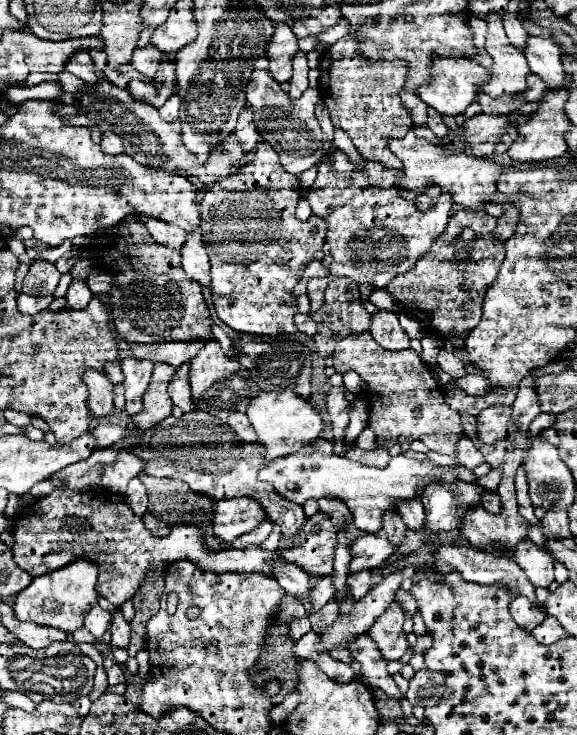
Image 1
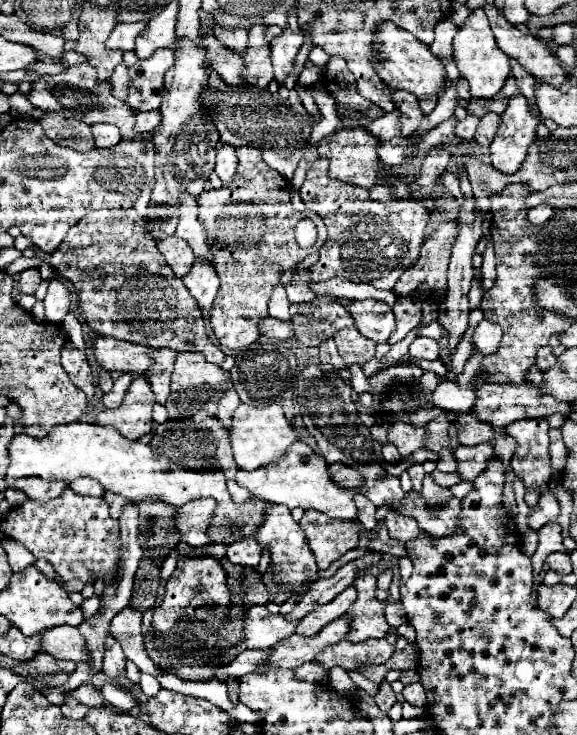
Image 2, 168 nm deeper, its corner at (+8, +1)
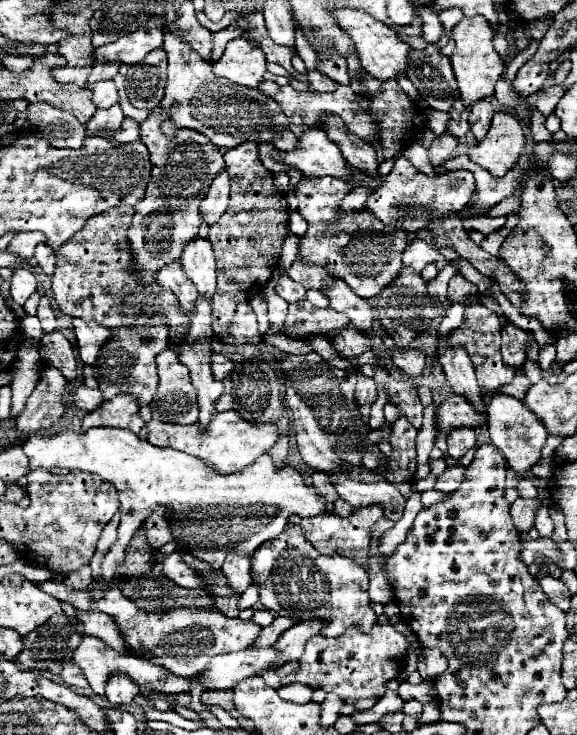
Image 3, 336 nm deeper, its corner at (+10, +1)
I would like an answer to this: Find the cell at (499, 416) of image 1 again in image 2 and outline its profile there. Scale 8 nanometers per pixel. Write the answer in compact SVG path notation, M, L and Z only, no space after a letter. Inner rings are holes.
M474 412L458 416L456 428L460 444L464 446L476 446L480 442L490 442L494 438L492 424L482 424L482 420Z

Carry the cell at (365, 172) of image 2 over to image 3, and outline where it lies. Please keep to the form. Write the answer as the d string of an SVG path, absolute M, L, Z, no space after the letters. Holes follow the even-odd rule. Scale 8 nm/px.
M320 128L304 130L298 138L296 150L274 154L272 158L276 162L284 162L288 170L300 170L308 178L334 176L348 180L352 176L340 148L330 142L326 132Z

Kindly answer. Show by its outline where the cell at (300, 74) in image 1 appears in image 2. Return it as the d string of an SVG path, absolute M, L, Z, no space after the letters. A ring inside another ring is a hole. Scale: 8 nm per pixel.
M296 10L288 14L288 28L280 38L272 40L272 64L274 64L274 78L282 86L284 78L294 70L294 58L302 46L304 32L300 32Z

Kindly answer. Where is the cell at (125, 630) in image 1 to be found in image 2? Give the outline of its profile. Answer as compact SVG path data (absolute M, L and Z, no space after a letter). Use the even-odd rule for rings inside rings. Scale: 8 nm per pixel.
M108 636L106 640L106 654L104 654L104 672L110 676L110 678L118 678L122 672L124 672L124 652L120 648L120 642L114 640L112 636Z

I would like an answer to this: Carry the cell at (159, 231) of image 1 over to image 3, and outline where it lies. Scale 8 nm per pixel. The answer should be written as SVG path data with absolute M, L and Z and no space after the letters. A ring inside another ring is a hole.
M174 262L166 268L162 268L158 272L158 282L162 284L162 288L170 290L176 294L178 298L178 304L180 304L180 310L190 318L196 308L194 308L194 302L198 298L198 292L194 290L194 284L184 276L184 270L182 270L182 262Z

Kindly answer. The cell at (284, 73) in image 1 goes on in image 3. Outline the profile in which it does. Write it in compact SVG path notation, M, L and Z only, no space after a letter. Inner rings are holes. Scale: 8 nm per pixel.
M246 38L230 40L224 56L214 64L214 74L234 84L256 88L266 72L266 58L260 48L250 46Z

